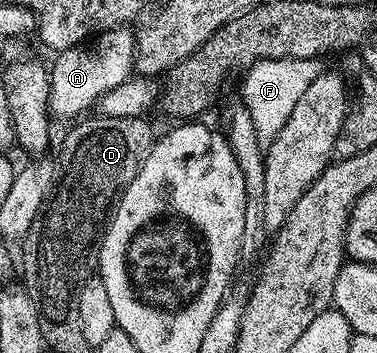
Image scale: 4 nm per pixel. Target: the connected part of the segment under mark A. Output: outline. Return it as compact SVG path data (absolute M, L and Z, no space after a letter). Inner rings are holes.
M128 26L105 31L78 46L68 47L56 56L49 71L49 109L54 116L72 120L81 117L115 85L123 85L135 71L137 41ZM85 111L85 112L84 112ZM72 115L77 115L73 116Z

